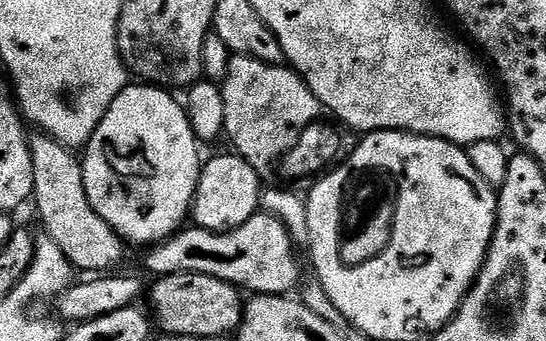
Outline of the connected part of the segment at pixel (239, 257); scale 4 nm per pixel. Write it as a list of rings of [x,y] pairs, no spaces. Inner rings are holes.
[[[258,214],[230,232],[208,232],[196,226],[186,227],[149,248],[145,268],[154,272],[152,275],[157,278],[184,272],[207,274],[234,284],[249,294],[283,296],[292,293],[293,287],[298,287],[297,279],[301,276],[297,252],[293,247],[295,241],[279,217]]]

